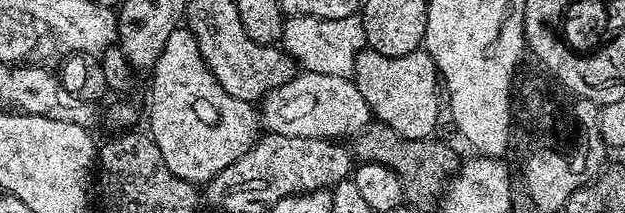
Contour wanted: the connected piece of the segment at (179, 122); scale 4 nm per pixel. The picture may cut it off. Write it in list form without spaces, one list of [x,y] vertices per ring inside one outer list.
[[[187,28],[167,36],[167,44],[163,44],[151,74],[147,130],[175,176],[194,184],[207,184],[257,143],[263,130],[258,107],[223,92]]]

